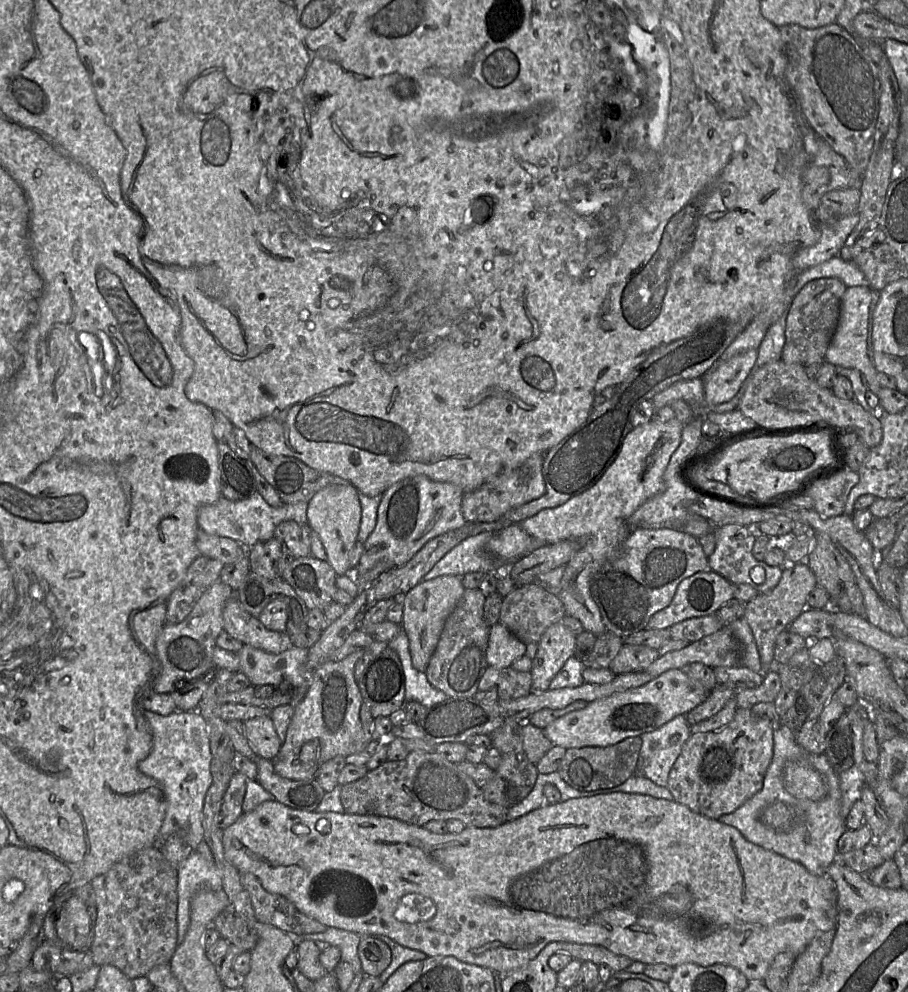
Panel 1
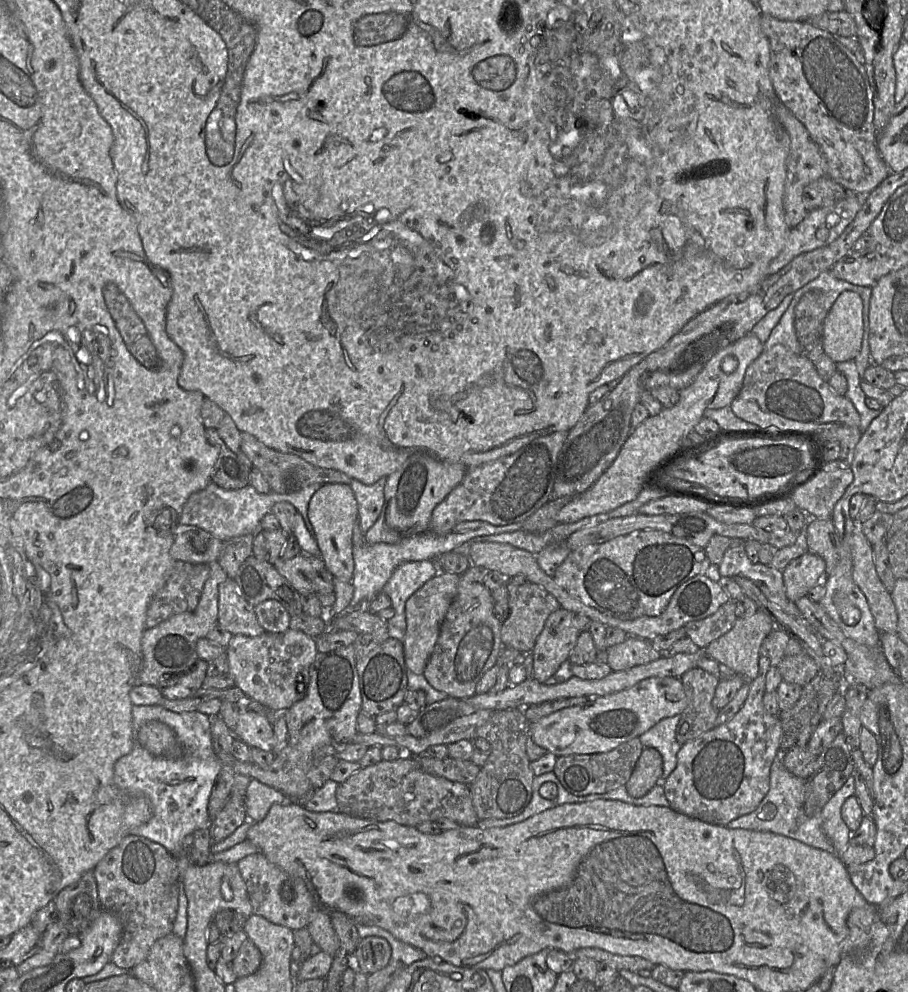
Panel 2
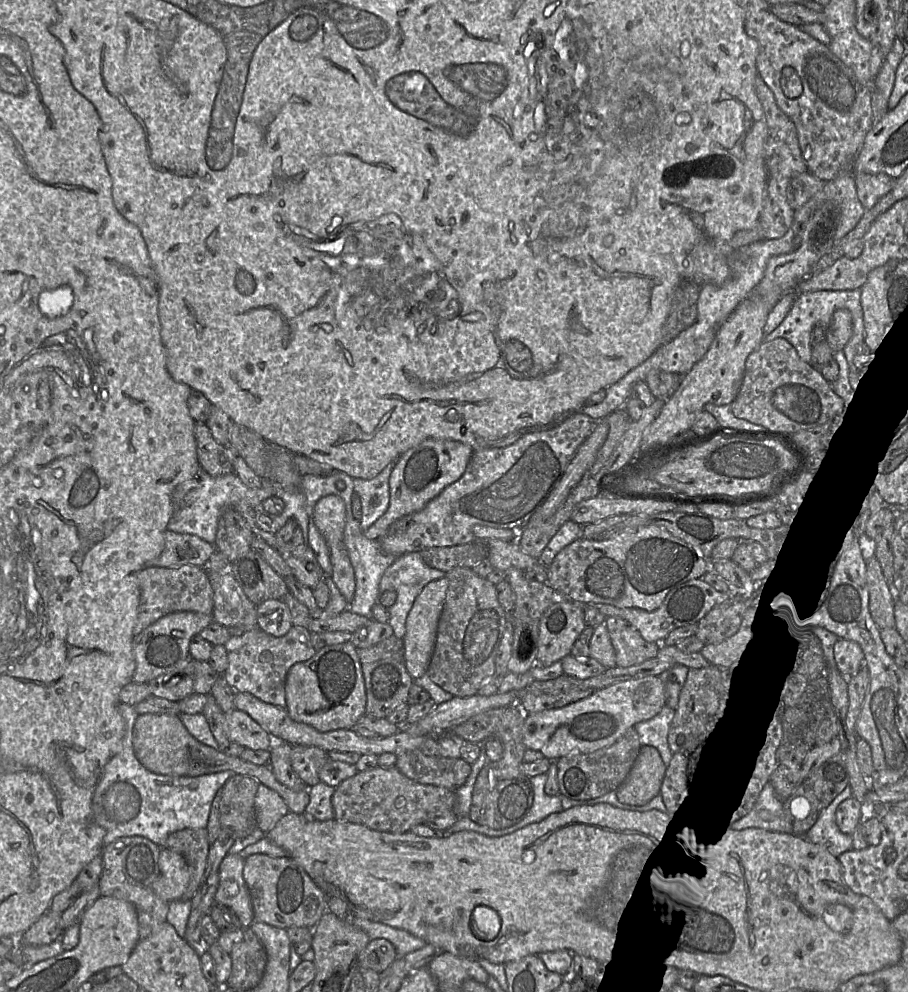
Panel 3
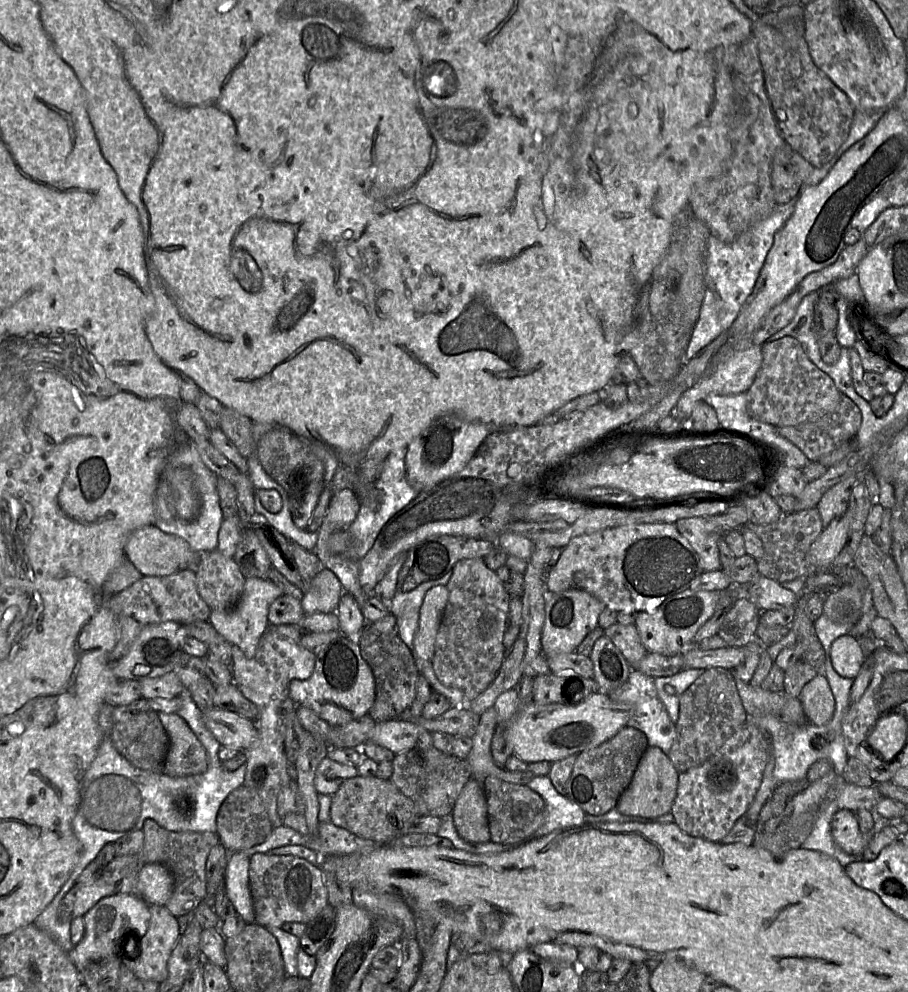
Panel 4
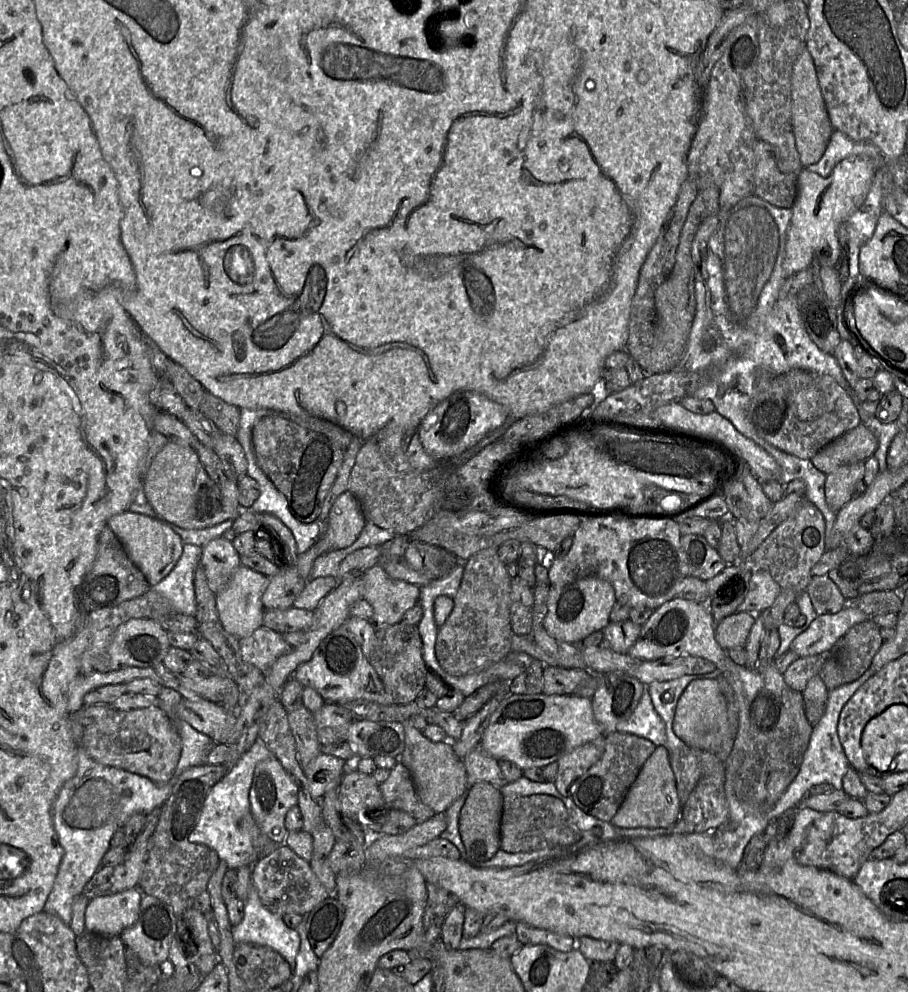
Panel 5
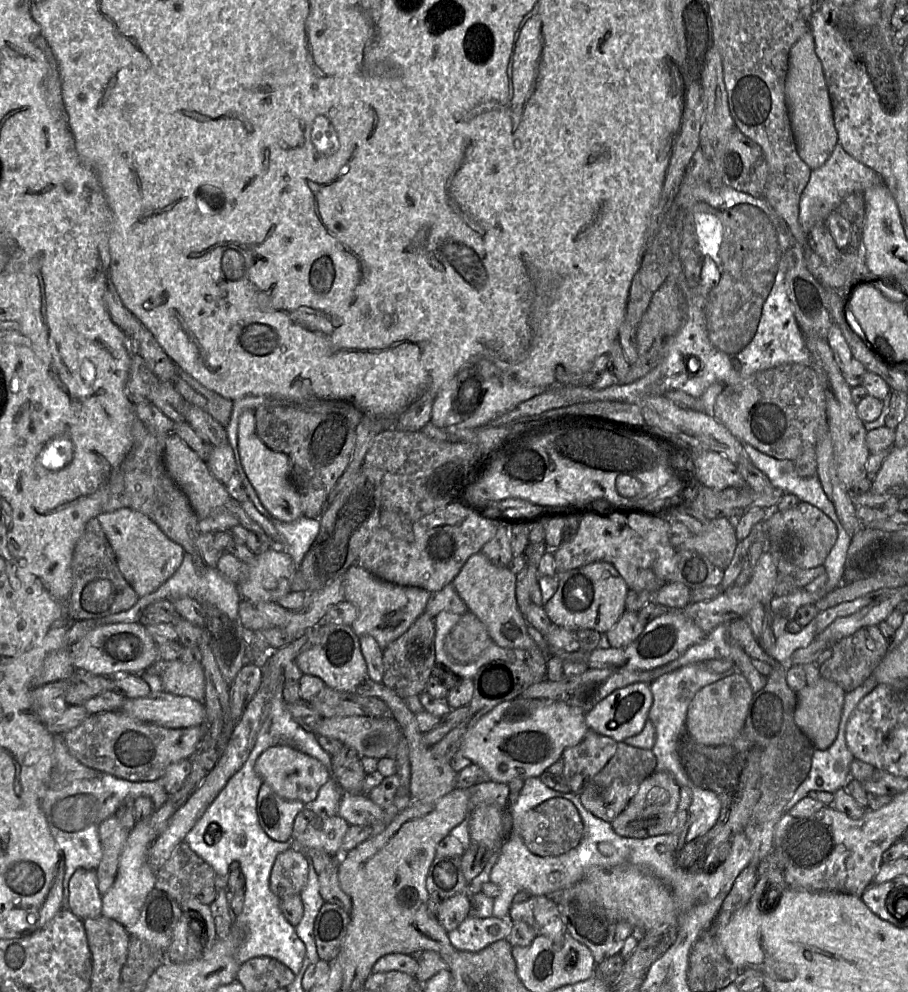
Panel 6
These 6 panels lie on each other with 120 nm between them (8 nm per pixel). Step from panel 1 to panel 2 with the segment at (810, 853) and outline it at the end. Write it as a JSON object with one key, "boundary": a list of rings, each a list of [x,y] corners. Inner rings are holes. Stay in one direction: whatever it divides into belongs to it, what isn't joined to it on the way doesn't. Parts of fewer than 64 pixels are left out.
{"boundary":[[[780,751],[771,765],[769,790],[765,797],[754,811],[732,820],[726,827],[771,832],[821,850],[833,852],[833,846],[822,830],[821,814],[813,817],[807,817],[804,814],[806,784],[807,779],[799,778],[785,768],[782,761],[782,751]]]}

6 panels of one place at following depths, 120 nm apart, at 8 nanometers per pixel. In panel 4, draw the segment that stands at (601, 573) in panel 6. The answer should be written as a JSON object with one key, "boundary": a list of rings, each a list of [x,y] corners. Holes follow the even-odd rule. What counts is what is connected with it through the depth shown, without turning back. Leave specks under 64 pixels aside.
{"boundary":[[[570,589],[561,593],[549,593],[546,597],[545,621],[542,628],[542,654],[545,657],[559,653],[574,652],[586,636],[598,627],[598,618],[605,605],[580,589]]]}

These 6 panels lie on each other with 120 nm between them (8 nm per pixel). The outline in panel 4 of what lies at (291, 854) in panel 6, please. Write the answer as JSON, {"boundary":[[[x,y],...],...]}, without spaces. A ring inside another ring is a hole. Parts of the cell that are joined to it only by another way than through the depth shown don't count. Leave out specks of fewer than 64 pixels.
{"boundary":[[[256,853],[249,860],[249,885],[255,923],[268,929],[287,922],[306,924],[328,904],[328,893],[319,866],[292,855]]]}

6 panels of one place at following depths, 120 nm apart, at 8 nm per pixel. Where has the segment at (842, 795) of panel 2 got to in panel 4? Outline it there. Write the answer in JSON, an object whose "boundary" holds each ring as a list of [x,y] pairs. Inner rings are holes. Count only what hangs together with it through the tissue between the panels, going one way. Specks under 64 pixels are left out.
{"boundary":[[[836,800],[827,805],[818,815],[811,833],[800,848],[815,850],[832,856],[844,867],[854,860],[861,859],[861,856],[851,856],[845,853],[836,845],[833,839],[831,821],[834,814],[839,810]]]}

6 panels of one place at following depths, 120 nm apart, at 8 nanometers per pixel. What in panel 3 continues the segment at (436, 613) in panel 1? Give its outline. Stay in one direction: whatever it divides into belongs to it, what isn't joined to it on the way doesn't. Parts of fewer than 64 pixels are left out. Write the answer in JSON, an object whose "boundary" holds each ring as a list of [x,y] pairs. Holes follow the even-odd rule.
{"boundary":[[[447,576],[429,582],[415,599],[406,620],[405,646],[406,668],[413,679],[425,675],[428,671],[434,651],[439,620],[444,609],[446,593],[449,587]]]}

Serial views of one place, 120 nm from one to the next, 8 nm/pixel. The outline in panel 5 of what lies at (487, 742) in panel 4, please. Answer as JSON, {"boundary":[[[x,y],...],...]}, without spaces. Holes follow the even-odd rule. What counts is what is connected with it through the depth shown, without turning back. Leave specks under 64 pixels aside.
{"boundary":[[[479,746],[463,758],[468,787],[477,782],[487,782],[498,788],[509,781],[504,777],[498,760],[487,754]]]}

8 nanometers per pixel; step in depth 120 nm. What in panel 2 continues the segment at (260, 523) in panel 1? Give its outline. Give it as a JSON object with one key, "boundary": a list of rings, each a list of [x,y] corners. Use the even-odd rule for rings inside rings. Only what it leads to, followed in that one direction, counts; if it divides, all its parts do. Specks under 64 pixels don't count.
{"boundary":[[[211,481],[203,490],[191,494],[183,506],[178,519],[179,525],[192,525],[201,528],[221,541],[246,534],[255,535],[260,530],[262,518],[271,512],[274,504],[278,502],[291,503],[303,516],[306,526],[315,537],[313,526],[308,517],[308,508],[312,496],[324,484],[314,483],[301,490],[289,494],[269,492],[259,493],[249,484],[244,488],[227,490],[217,486]]]}

